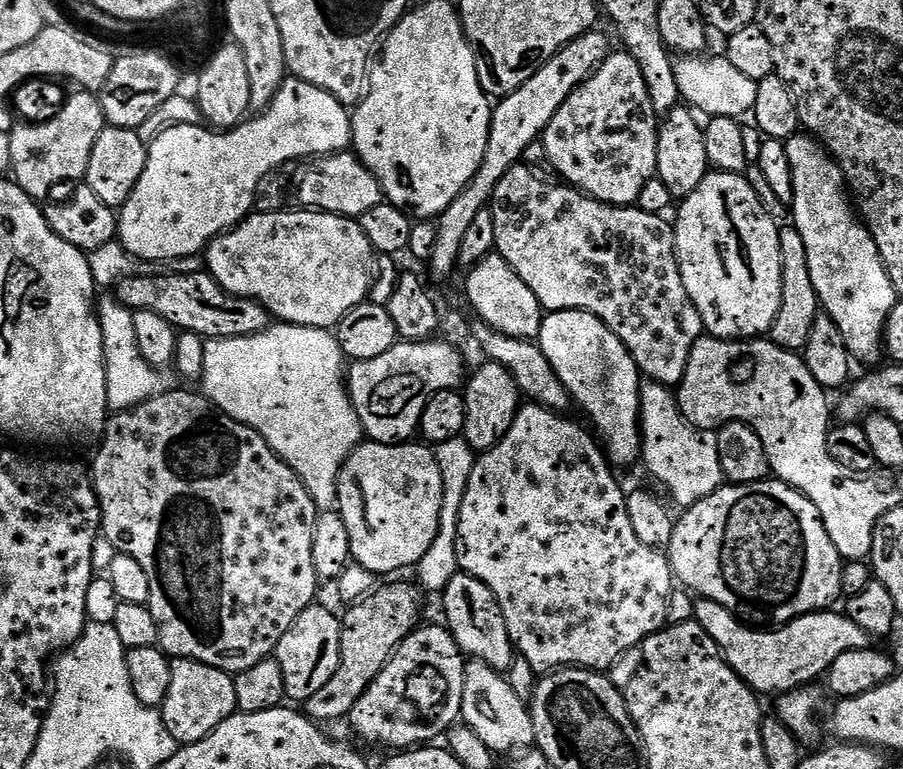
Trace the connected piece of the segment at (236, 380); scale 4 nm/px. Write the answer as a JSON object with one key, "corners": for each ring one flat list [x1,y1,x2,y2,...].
{"corners":[[276,322,258,334,207,341,203,384,203,395,220,411,262,434,266,443,298,474,312,500,320,502,324,492,335,493,345,460,366,433,348,397,346,357,329,329]]}

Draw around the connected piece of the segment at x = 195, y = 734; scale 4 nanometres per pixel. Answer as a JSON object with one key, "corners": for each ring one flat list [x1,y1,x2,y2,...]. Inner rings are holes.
{"corners":[[172,660,170,694,166,694,164,699,162,715,166,730,170,730,177,745,193,744,206,738,221,722,237,711,235,685,235,679,229,673,214,666,206,666,197,660]]}

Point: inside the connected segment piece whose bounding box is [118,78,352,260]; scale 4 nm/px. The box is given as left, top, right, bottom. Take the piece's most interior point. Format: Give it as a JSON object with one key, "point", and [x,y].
{"point":[199,182]}

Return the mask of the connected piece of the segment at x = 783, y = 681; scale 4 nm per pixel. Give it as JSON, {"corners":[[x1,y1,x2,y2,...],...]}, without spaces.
{"corners":[[703,598,695,602,696,623,702,626,702,630,706,630,706,634,710,634,710,638,714,638,725,662,757,694,783,694,811,685,816,682,812,680,819,676,821,679,827,673,838,654,846,654,846,650,862,650,870,644,868,632,862,630,862,626,854,626,854,622,843,611,811,612,771,630,757,630,741,622,730,610,718,606,718,602]]}

